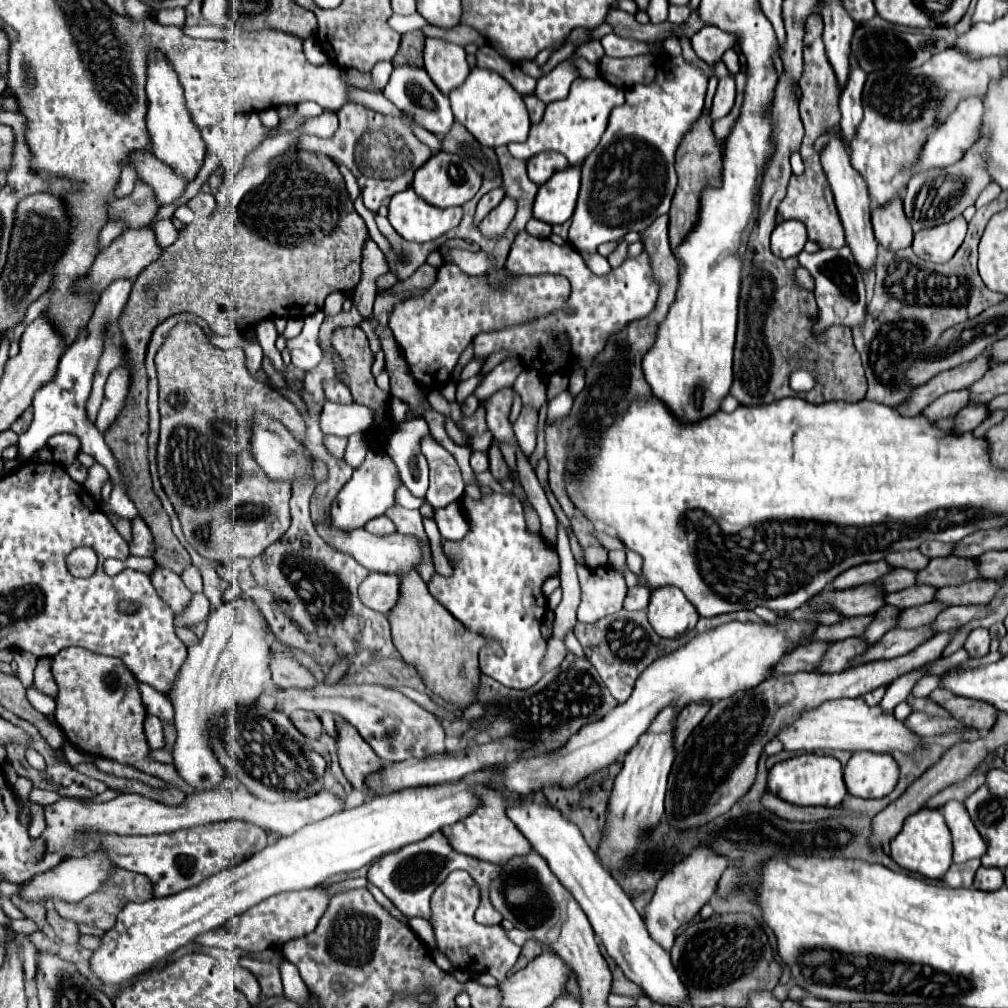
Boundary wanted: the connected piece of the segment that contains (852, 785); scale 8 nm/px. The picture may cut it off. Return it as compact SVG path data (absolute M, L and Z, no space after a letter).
M857 752L849 758L843 780L847 792L859 798L887 796L899 778L899 766L889 754Z

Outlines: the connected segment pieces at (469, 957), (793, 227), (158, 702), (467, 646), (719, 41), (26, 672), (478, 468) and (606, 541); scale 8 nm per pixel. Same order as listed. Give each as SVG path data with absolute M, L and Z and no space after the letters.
M456 870L451 872L445 882L433 892L431 898L431 926L435 930L437 948L447 954L461 970L477 976L477 974L491 974L499 982L507 978L507 972L513 968L513 964L519 958L521 948L507 940L505 930L501 926L481 926L475 922L473 914L479 906L479 886L475 880L467 874Z
M783 220L771 234L771 252L779 258L797 256L807 242L805 224L799 220Z
M139 684L139 692L149 714L157 716L161 722L173 722L173 706L165 694L157 692L149 684Z
M413 570L401 576L401 598L397 606L389 612L393 644L401 658L415 666L425 686L441 696L445 702L459 710L465 710L473 700L477 700L477 686L481 678L477 652L485 640L469 632L459 620L455 620L449 610L445 610L427 590L427 584Z
M707 26L693 36L691 44L693 44L693 50L697 52L697 56L701 60L705 60L711 68L715 68L715 62L721 60L725 50L729 50L737 44L737 36L725 32L717 26Z
M15 650L13 656L15 656L15 662L17 662L17 678L21 680L21 684L25 688L29 688L33 684L33 670L35 670L37 658L33 654L21 652L21 650Z
M473 452L471 454L471 468L475 474L479 472L485 472L489 468L489 458L485 452Z
M599 530L599 532L595 532L595 534L597 534L599 542L601 542L601 544L603 544L607 550L625 550L625 546L623 546L623 542L621 542L619 538L615 536L609 536L607 532L601 532L601 530Z

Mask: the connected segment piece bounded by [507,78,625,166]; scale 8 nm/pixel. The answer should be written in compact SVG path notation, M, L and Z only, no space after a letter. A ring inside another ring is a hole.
M577 78L571 84L569 96L565 100L547 104L543 118L537 124L531 124L531 132L525 142L507 146L509 154L519 160L529 160L531 156L535 156L539 152L555 150L555 152L563 154L571 166L581 164L581 160L585 160L585 156L589 156L589 152L593 152L595 146L599 144L599 140L607 128L611 110L623 102L625 102L623 90L607 84L603 78L595 78L595 80Z

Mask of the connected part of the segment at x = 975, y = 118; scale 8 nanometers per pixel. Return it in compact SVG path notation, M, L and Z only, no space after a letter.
M981 98L963 100L961 106L957 106L957 110L937 128L937 132L933 132L933 136L929 136L925 150L921 150L921 160L915 168L915 174L925 172L929 168L945 168L945 166L959 162L963 158L963 154L977 142L981 124L983 124L983 102L981 102Z

